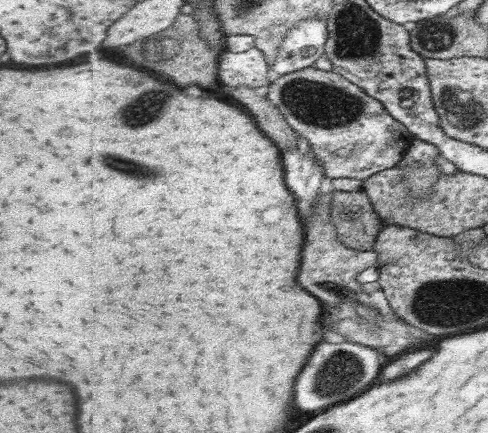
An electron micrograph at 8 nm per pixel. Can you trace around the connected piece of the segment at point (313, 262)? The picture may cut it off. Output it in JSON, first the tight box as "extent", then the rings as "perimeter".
{"extent":[300,177,386,311],"perimeter":[[[326,177],[323,181],[320,197],[315,206],[317,212],[310,214],[307,219],[308,245],[304,247],[304,265],[300,269],[300,285],[304,285],[304,289],[308,289],[312,295],[320,297],[324,301],[324,309],[328,309],[328,311],[334,309],[345,299],[359,301],[370,308],[378,307],[378,301],[380,301],[384,307],[384,296],[386,296],[384,291],[370,295],[357,278],[362,272],[378,265],[379,255],[376,251],[356,251],[340,242],[336,227],[330,220],[332,219],[332,202],[334,202],[336,189],[332,187],[332,178]]]}

